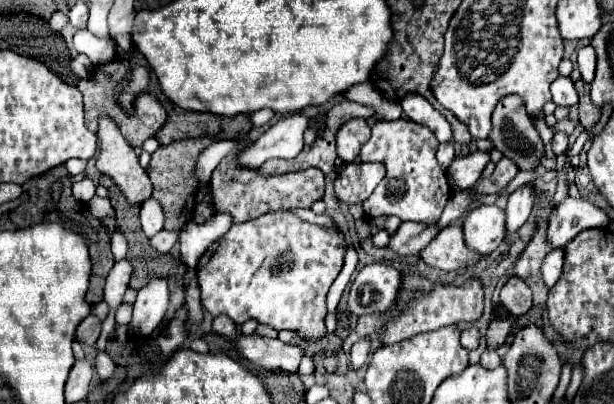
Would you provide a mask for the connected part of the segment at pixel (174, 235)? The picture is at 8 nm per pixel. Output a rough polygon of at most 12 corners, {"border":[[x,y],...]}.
{"border":[[160,231],[150,243],[168,253],[178,241],[178,231]]}

